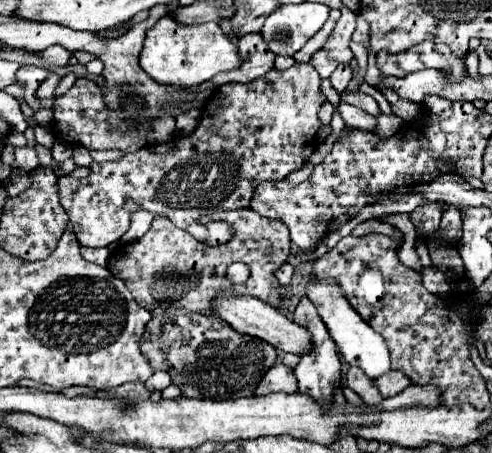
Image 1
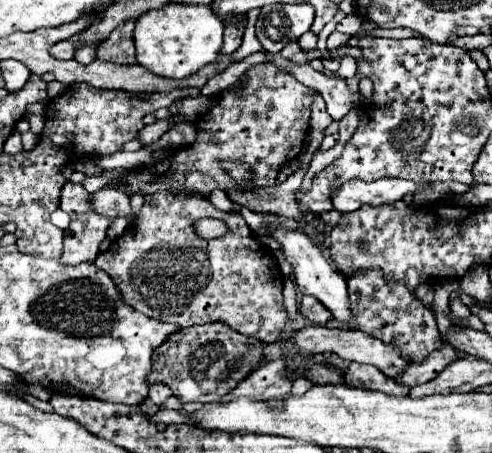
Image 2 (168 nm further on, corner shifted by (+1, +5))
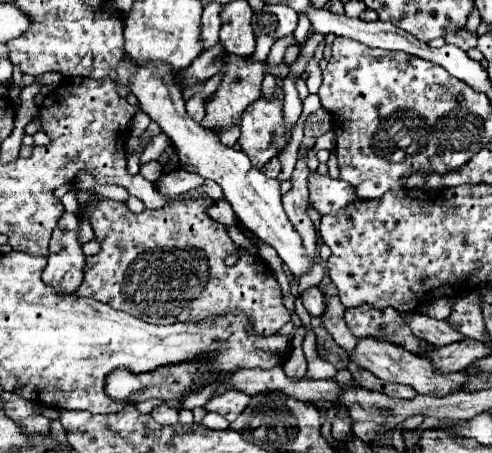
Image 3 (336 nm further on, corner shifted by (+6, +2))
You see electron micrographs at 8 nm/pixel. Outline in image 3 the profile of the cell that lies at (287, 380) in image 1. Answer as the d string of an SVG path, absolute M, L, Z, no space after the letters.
M225 389L219 395L213 395L209 399L209 403L205 405L205 409L223 415L231 423L249 405L249 401L251 401L251 395L247 395L243 391L239 391L239 389Z

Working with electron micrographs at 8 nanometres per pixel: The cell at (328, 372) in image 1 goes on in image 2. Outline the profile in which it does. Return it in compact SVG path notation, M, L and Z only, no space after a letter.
M304 296L302 298L300 314L314 324L326 324L332 318L330 310L326 310L326 306L322 306L322 302L318 302L318 298L314 298L314 296Z

